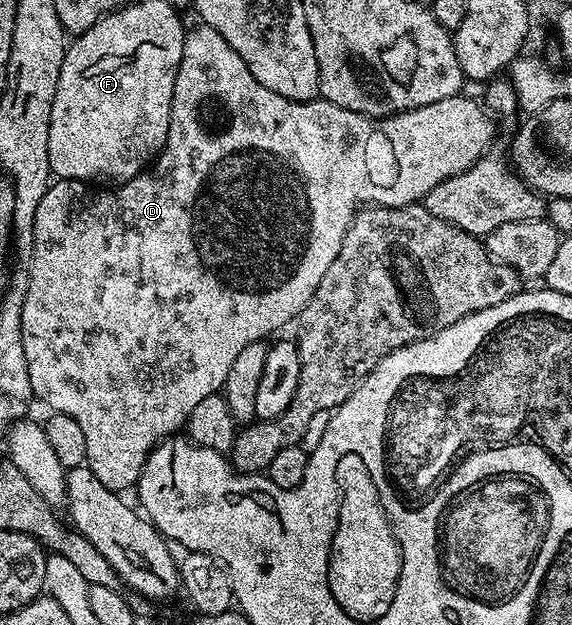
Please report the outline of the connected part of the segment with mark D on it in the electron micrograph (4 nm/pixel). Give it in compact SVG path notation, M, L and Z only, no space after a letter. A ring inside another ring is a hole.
M204 25L190 26L185 33L185 44L183 45L183 61L179 65L179 73L175 77L175 93L171 101L171 125L167 133L167 141L164 147L161 148L161 154L153 160L151 166L138 173L134 179L128 179L125 183L118 183L110 186L110 191L92 191L88 182L80 179L57 179L50 182L47 193L43 193L43 201L39 201L39 209L35 209L35 225L33 226L33 259L29 262L29 284L27 285L27 297L23 301L23 317L21 324L23 325L23 353L27 357L27 377L31 377L31 389L34 396L38 400L42 399L50 408L50 412L58 415L66 415L67 417L75 417L75 421L79 421L79 425L83 429L83 437L87 440L87 465L79 467L68 468L67 478L69 480L69 494L67 496L67 512L68 518L71 520L72 526L83 537L87 537L87 541L91 541L91 545L95 545L95 549L99 549L99 553L103 553L103 557L107 557L107 561L111 561L111 565L115 569L115 573L120 577L122 584L130 592L142 595L144 599L156 601L156 599L169 599L173 594L179 591L179 574L178 574L178 560L173 560L173 555L169 552L170 544L167 542L164 535L149 522L144 514L132 511L119 496L113 491L125 491L136 484L137 479L141 476L143 465L147 461L147 457L156 449L157 444L162 443L163 440L176 436L178 432L184 428L185 423L191 417L191 412L195 410L195 405L199 405L199 401L203 401L203 397L208 395L216 395L222 390L227 381L227 372L231 370L231 364L235 361L235 356L247 345L252 343L260 343L268 340L268 335L276 336L277 330L280 327L285 327L294 322L297 316L307 305L307 301L311 301L311 297L315 293L315 289L319 289L319 281L323 281L323 273L327 273L327 269L331 269L331 261L335 261L335 257L339 253L339 245L343 245L343 237L347 233L347 229L351 225L354 215L357 214L362 205L376 205L378 207L411 207L420 204L427 193L431 193L431 189L435 189L435 185L439 185L439 181L443 181L447 177L457 175L461 171L465 171L469 166L480 159L482 155L490 150L489 142L493 139L493 122L494 116L480 102L477 103L473 99L468 99L465 93L456 95L455 97L447 97L443 101L435 101L431 105L423 105L416 107L410 111L400 111L397 115L386 115L383 119L372 119L370 115L363 113L355 113L351 109L343 109L339 105L335 105L331 101L322 99L309 99L306 103L299 101L291 101L287 97L279 97L279 93L271 93L271 89L267 89L267 85L259 85L259 81L255 81L255 77L251 73L251 69L247 69L247 65L243 61L243 57L239 57L239 53L235 53L235 49L231 49L231 45L227 45L227 41L223 41L223 37L219 37L219 33L215 33L215 29Z

